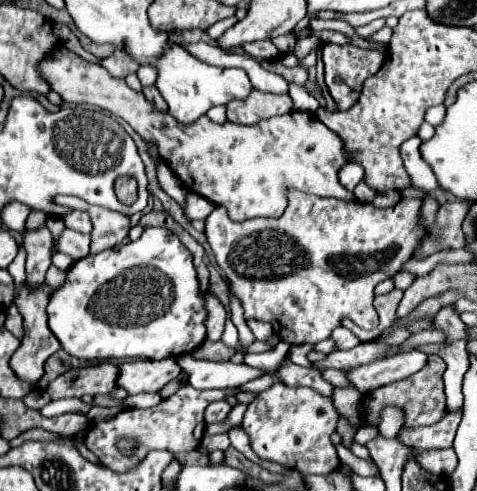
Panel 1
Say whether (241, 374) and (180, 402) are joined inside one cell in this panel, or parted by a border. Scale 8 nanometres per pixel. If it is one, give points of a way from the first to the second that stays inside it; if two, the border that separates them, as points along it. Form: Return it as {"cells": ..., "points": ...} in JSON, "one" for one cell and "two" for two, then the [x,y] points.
{"cells":"two","points":[[188,384],[191,384],[192,388],[201,391],[213,389],[223,390],[228,388],[238,388]]}

